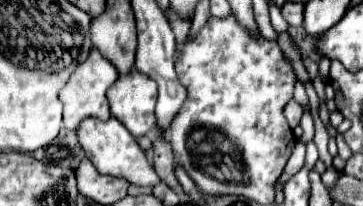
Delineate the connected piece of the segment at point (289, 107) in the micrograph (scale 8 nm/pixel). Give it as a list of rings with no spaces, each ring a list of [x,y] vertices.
[[[290,100],[290,102],[286,104],[286,108],[284,108],[284,116],[286,116],[290,128],[296,128],[296,126],[300,124],[300,118],[302,118],[302,108],[300,108],[300,104],[296,104],[296,100]]]

